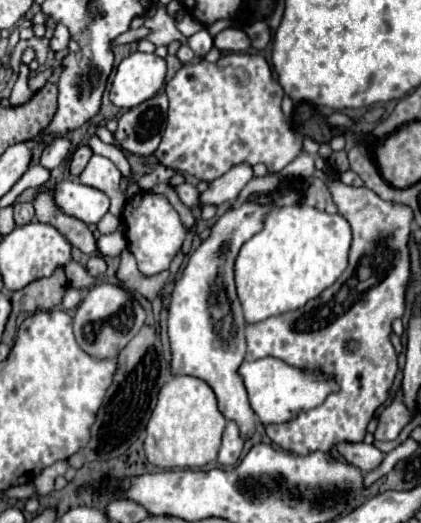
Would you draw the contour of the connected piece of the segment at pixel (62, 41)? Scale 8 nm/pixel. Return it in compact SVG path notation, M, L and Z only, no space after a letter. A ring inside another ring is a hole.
M58 25L52 39L50 39L50 49L56 53L56 51L62 51L68 47L68 41L70 41L70 33L64 25Z

